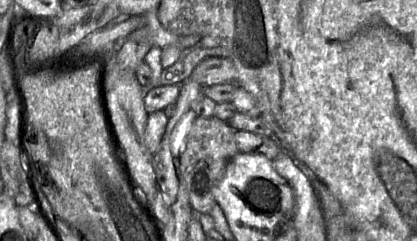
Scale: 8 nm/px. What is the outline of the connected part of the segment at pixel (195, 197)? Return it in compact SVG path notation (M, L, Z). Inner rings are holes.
M197 117L187 136L184 151L178 158L179 175L186 187L190 204L196 213L210 214L217 205L214 198L214 189L225 173L229 161L239 152L235 134L237 130L226 121L212 117L204 119Z

